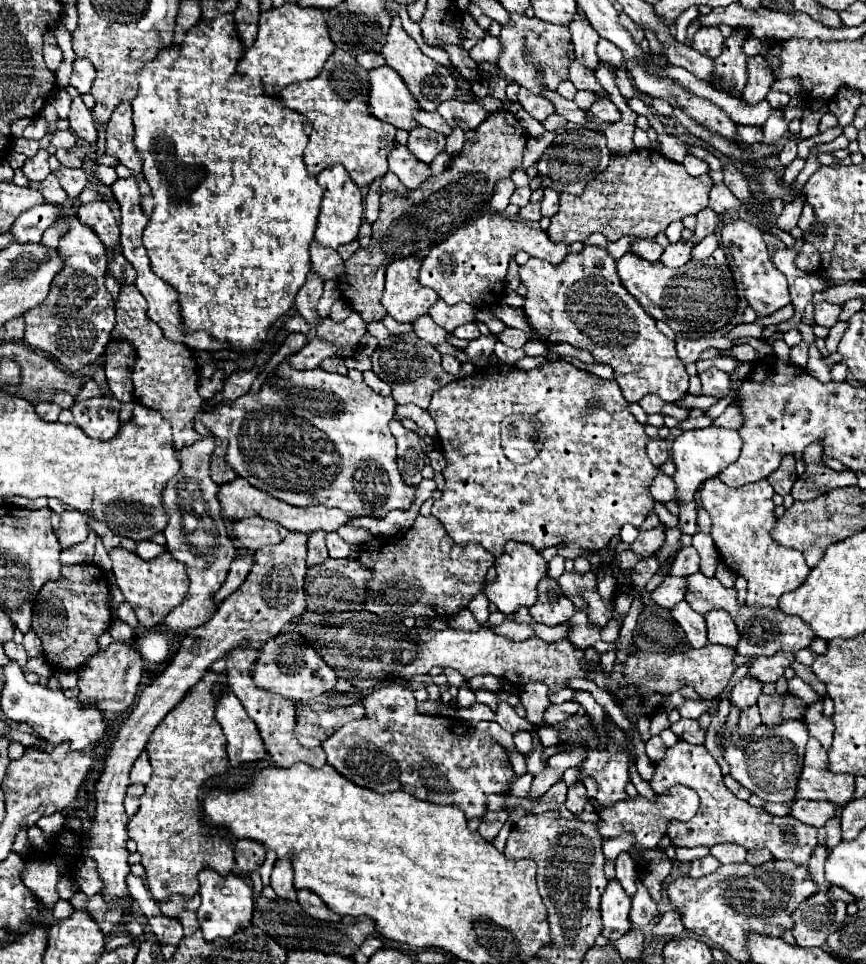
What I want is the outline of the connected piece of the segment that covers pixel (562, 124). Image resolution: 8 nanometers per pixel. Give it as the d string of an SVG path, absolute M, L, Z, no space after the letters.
M554 113L554 115L550 115L544 123L542 123L542 127L546 129L546 131L554 131L554 133L558 133L558 131L562 131L562 129L566 129L566 119L564 117L560 117L558 113Z

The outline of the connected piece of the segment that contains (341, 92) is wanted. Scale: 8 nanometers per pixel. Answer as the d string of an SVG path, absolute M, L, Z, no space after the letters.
M336 49L318 77L288 85L280 93L280 99L290 109L306 115L314 127L304 149L304 163L310 175L318 175L334 163L342 163L360 187L368 187L376 177L386 175L388 151L396 145L396 129L368 115L368 71L358 65L354 55Z

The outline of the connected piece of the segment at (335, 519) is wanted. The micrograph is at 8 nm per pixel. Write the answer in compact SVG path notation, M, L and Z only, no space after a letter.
M238 477L234 479L232 483L226 483L220 487L218 491L218 501L222 503L222 515L230 517L230 519L244 519L244 517L264 517L264 519L270 519L270 521L276 521L280 523L282 527L286 527L288 531L300 531L300 533L314 533L318 529L322 531L338 531L342 525L346 525L348 521L354 519L352 513L346 513L346 511L340 511L340 509L328 509L328 507L322 507L322 505L310 505L310 507L294 507L294 505L288 505L256 487L252 487L246 479Z

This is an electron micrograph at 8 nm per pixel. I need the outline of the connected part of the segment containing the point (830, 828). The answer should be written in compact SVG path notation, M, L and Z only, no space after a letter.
M832 817L826 823L826 847L828 849L834 849L840 841L842 841L842 835L840 835L840 819L838 817Z

